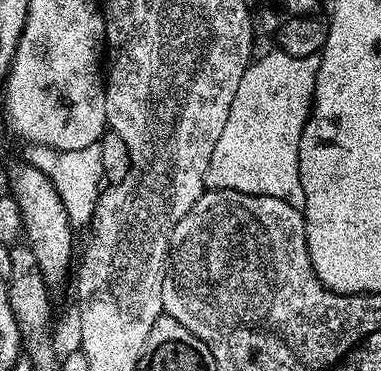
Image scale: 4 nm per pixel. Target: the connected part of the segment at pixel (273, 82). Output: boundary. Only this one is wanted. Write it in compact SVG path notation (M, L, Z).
M278 50L270 51L247 65L241 86L233 94L225 130L221 130L221 138L213 146L213 158L209 158L206 187L281 198L301 210L305 190L301 190L299 177L299 147L315 98L319 56L293 58Z

